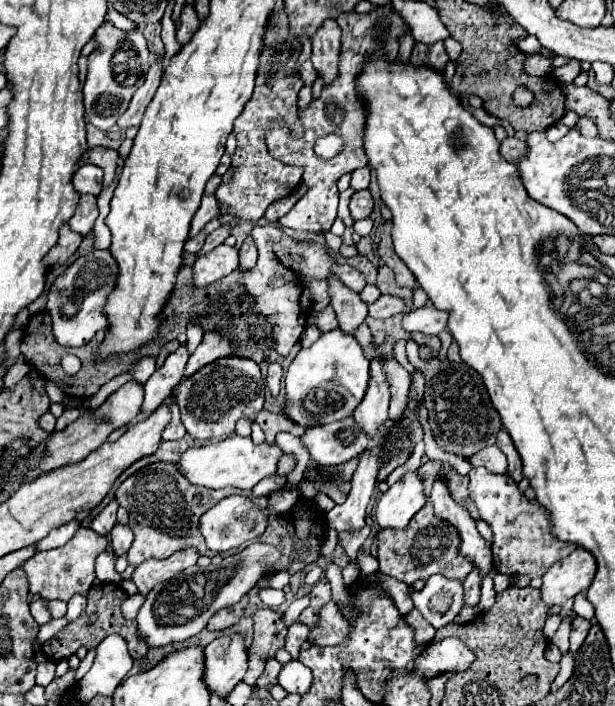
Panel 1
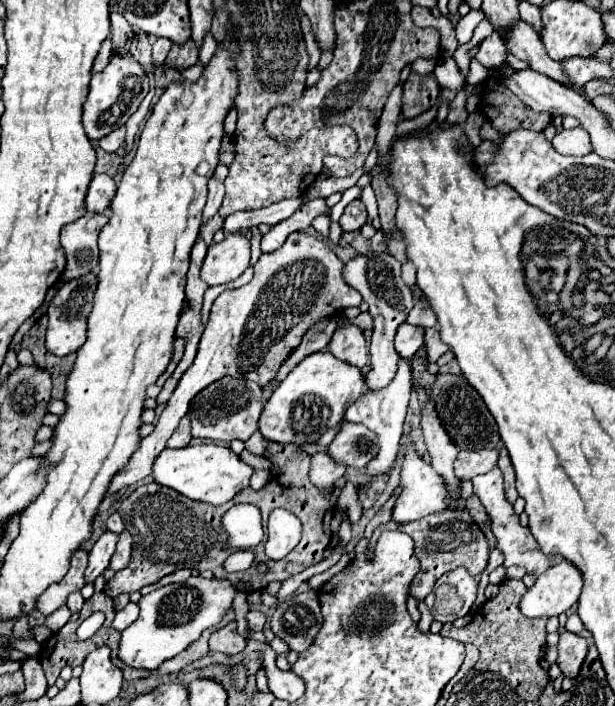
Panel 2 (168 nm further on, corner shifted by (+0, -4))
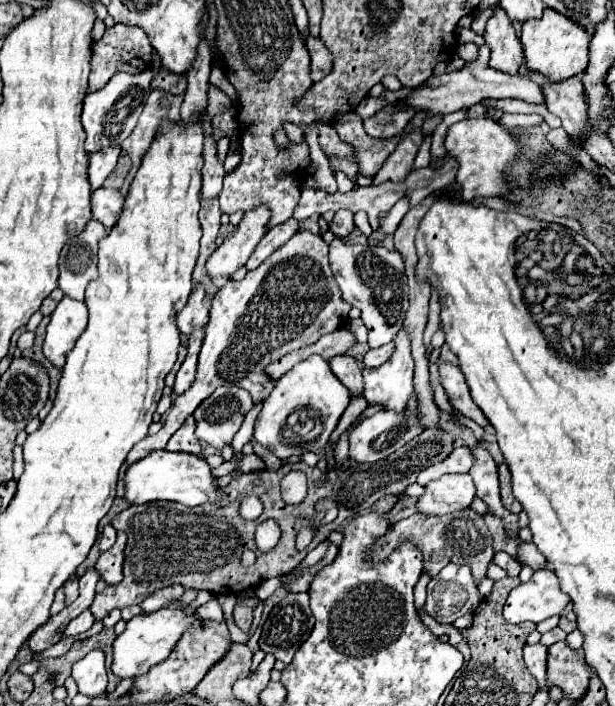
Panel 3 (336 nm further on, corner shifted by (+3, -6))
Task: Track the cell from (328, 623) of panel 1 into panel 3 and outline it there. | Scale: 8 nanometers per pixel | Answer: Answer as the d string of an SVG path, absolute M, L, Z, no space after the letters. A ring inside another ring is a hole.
M289 592L279 604L273 606L263 624L259 648L273 654L277 660L289 664L297 648L309 638L315 618L309 610L309 596Z

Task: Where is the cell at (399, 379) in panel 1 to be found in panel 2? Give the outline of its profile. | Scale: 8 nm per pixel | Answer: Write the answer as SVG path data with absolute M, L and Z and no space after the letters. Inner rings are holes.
M406 440L404 448L402 448L402 468L400 468L400 496L394 504L392 510L392 522L396 524L404 524L404 522L412 522L412 520L420 520L426 514L432 512L440 512L444 506L444 498L446 498L446 486L444 482L440 482L440 476L432 470L432 466L428 466L422 456L416 452L416 446Z

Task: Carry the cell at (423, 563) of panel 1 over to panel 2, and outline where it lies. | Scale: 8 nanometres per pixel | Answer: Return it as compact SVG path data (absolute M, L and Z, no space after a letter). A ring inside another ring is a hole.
M460 508L460 510L442 510L442 512L428 514L428 516L420 518L420 520L416 520L416 522L406 522L406 524L388 522L388 524L382 524L380 528L376 528L372 538L380 538L380 534L384 530L404 532L414 540L416 558L420 560L420 572L416 574L416 578L410 584L410 594L416 600L424 600L432 592L436 580L444 572L450 572L450 570L456 570L456 568L462 566L462 568L466 568L470 572L470 576L478 576L486 568L488 552L490 552L486 536L472 522L472 518L468 516L468 512L464 508Z

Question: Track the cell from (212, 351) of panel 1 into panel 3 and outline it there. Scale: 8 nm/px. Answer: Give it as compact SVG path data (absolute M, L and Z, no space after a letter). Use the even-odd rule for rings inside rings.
M299 230L259 268L247 272L239 282L229 282L217 292L211 304L211 320L207 324L195 382L187 392L175 398L163 428L155 436L141 440L133 452L129 452L125 466L153 450L163 450L183 420L219 386L245 388L253 396L253 404L263 402L275 386L275 382L263 374L265 364L271 364L301 346L315 344L323 334L331 334L345 326L351 306L341 298L341 290L329 268L327 252L329 246L319 234Z

